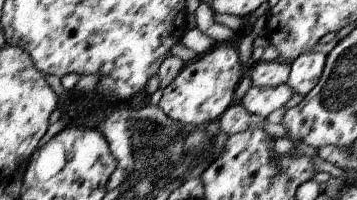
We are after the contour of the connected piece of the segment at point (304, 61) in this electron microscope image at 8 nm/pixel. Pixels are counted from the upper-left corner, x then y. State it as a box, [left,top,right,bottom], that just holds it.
[288,53,325,95]

